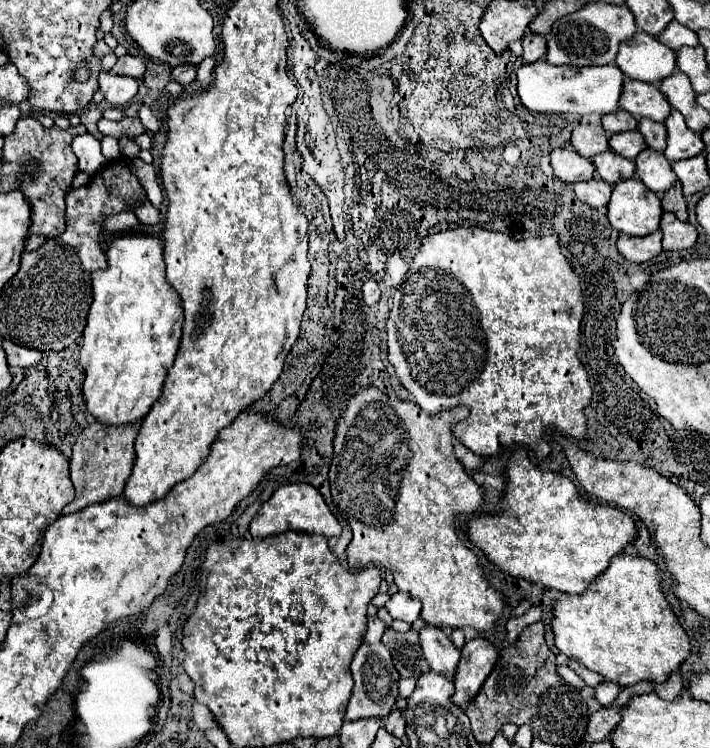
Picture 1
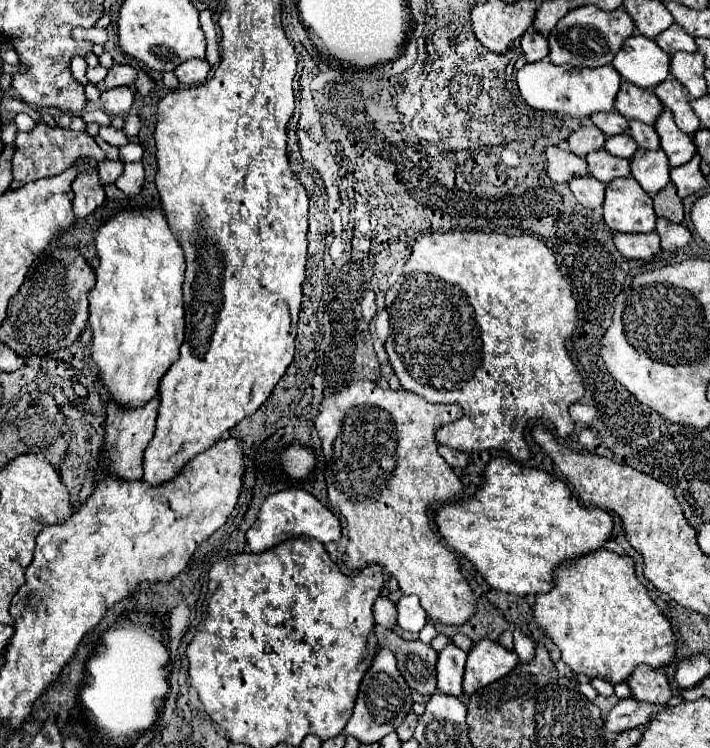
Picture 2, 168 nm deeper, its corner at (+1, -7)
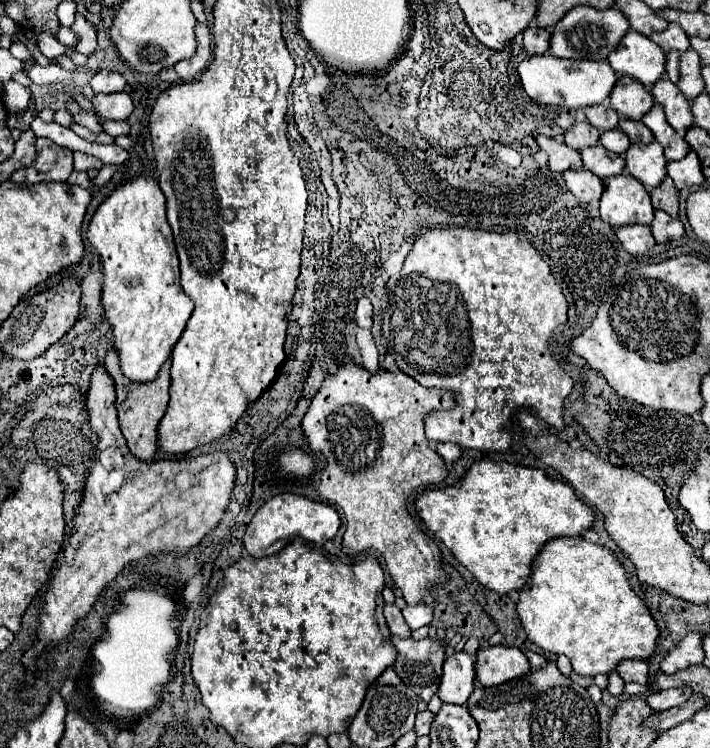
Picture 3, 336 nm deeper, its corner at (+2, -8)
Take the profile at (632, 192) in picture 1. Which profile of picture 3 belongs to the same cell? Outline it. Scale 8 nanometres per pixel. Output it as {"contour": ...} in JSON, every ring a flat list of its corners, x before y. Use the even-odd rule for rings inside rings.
{"contour":[[629,174,603,180,601,218,613,228,629,224,651,224,653,206,649,192]]}

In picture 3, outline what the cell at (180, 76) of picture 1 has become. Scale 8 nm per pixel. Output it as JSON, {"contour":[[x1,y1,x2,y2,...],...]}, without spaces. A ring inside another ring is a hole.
{"contour":[[197,24,195,34,197,34,197,52,195,52,195,56,189,58,189,60,181,60,173,66,175,72,179,74,179,78,185,80,185,82,201,78,203,72,209,66,209,60,211,60,211,32,209,32,209,28,203,26,203,24]]}

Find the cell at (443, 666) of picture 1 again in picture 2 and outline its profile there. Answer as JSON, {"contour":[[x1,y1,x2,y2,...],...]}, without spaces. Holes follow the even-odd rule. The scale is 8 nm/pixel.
{"contour":[[446,645,438,653,438,691,454,697,462,697,462,675,464,675,466,653,456,645]]}

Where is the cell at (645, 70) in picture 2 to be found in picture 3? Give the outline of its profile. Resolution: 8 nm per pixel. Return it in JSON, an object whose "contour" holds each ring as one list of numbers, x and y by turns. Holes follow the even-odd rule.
{"contour":[[629,30,617,50,609,54,609,64,619,76,631,76,643,86,653,86,665,74,665,52,647,36]]}

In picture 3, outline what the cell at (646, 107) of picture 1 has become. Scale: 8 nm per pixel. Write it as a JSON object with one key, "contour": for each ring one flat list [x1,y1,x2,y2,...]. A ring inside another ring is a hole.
{"contour":[[621,76,609,96,611,108,629,120,641,120,653,108,653,96,633,78]]}

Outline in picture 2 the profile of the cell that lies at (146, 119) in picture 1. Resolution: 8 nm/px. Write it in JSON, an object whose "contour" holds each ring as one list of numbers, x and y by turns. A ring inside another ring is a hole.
{"contour":[[124,115,122,117,124,119,124,127,122,127,122,131,128,135,128,137,134,137,134,135,138,135,138,131,140,131,140,119,136,117,136,115]]}

